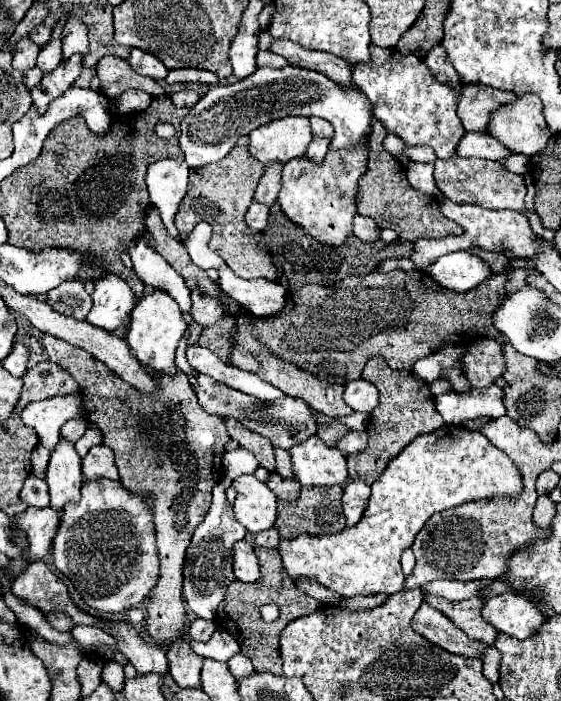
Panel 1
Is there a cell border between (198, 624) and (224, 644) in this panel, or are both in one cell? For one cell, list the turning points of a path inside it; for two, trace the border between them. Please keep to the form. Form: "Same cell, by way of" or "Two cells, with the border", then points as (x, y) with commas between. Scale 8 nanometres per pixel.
Two cells, with the border (190, 640), (200, 642), (210, 641), (211, 637), (213, 636), (213, 633), (215, 633), (216, 630), (218, 630)

